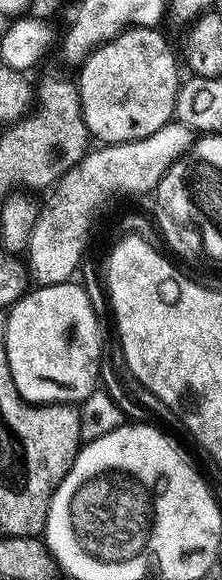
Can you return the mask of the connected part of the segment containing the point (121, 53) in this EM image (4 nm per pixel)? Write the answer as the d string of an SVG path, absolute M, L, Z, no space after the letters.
M128 28L116 38L100 45L80 66L76 85L82 118L95 141L98 139L102 144L123 144L129 140L148 138L148 134L156 134L156 130L174 120L174 107L180 87L180 60L174 57L169 42L160 33L158 28Z

